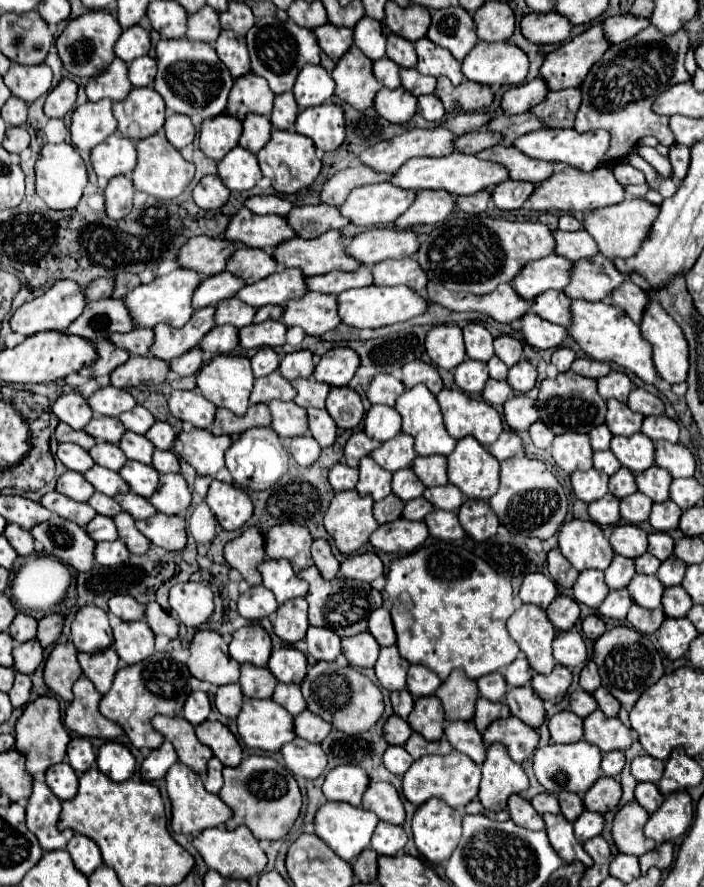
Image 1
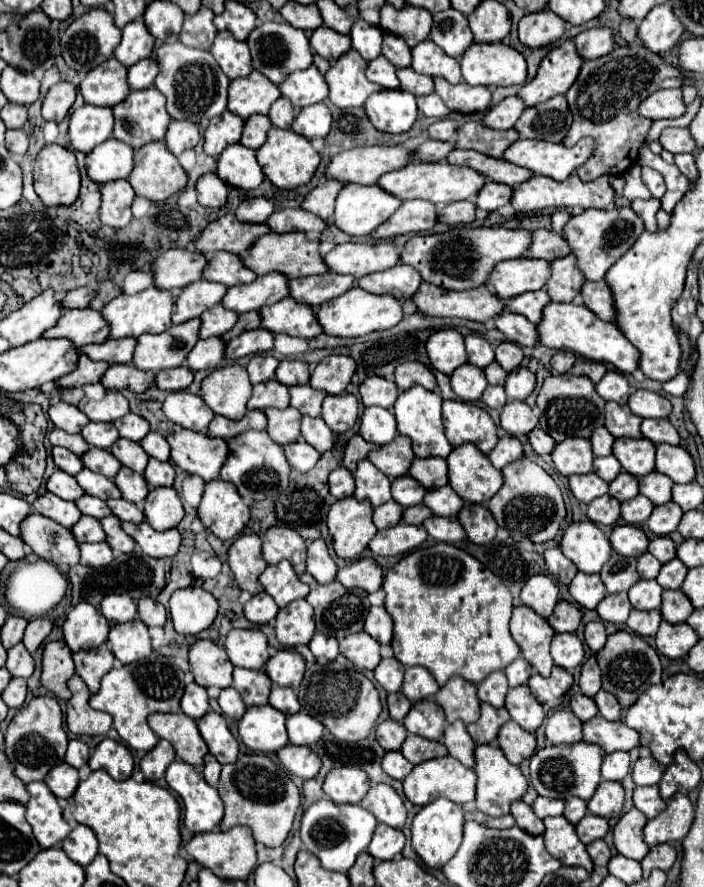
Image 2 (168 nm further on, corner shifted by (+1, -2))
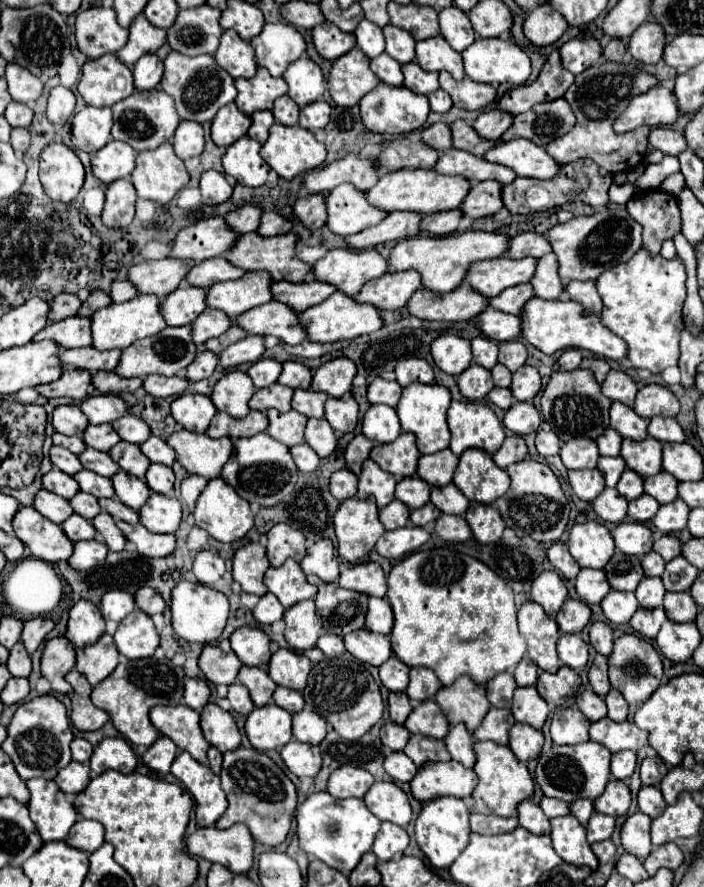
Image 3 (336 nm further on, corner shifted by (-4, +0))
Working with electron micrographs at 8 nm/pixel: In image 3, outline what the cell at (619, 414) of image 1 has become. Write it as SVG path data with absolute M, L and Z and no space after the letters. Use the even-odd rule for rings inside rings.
M623 403L611 405L611 427L621 435L635 441L643 441L647 437L649 419L639 417L631 407Z

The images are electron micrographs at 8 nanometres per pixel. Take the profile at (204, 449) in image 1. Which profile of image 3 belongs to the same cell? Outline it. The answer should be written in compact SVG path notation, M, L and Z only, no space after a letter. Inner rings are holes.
M187 429L175 431L167 443L175 449L179 463L195 475L201 475L205 479L219 477L223 465L231 457L231 439L211 439L209 435L191 433Z

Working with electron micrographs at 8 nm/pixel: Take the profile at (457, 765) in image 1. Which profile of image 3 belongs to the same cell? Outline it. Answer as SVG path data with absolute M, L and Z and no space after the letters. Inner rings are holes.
M437 761L419 767L417 775L411 781L411 795L421 801L429 803L437 797L469 797L475 789L477 775L473 769L463 767L459 761Z

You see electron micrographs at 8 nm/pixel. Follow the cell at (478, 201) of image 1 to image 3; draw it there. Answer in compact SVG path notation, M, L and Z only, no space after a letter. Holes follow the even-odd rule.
M451 209L451 211L439 211L425 215L421 221L421 229L433 233L433 235L451 235L457 231L459 221L463 219L461 209Z

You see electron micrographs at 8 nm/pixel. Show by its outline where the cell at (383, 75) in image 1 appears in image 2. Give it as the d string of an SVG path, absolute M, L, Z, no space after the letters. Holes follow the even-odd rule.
M380 55L378 59L372 59L368 63L368 69L366 69L366 77L374 83L378 83L380 87L384 89L398 89L400 87L400 81L396 77L396 67L384 57Z

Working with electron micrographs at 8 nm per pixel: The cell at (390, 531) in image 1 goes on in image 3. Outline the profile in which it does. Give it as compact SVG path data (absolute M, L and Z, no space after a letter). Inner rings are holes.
M405 525L395 531L385 531L383 537L377 541L377 553L387 559L401 559L407 553L417 551L423 543L427 543L431 535L417 525Z

